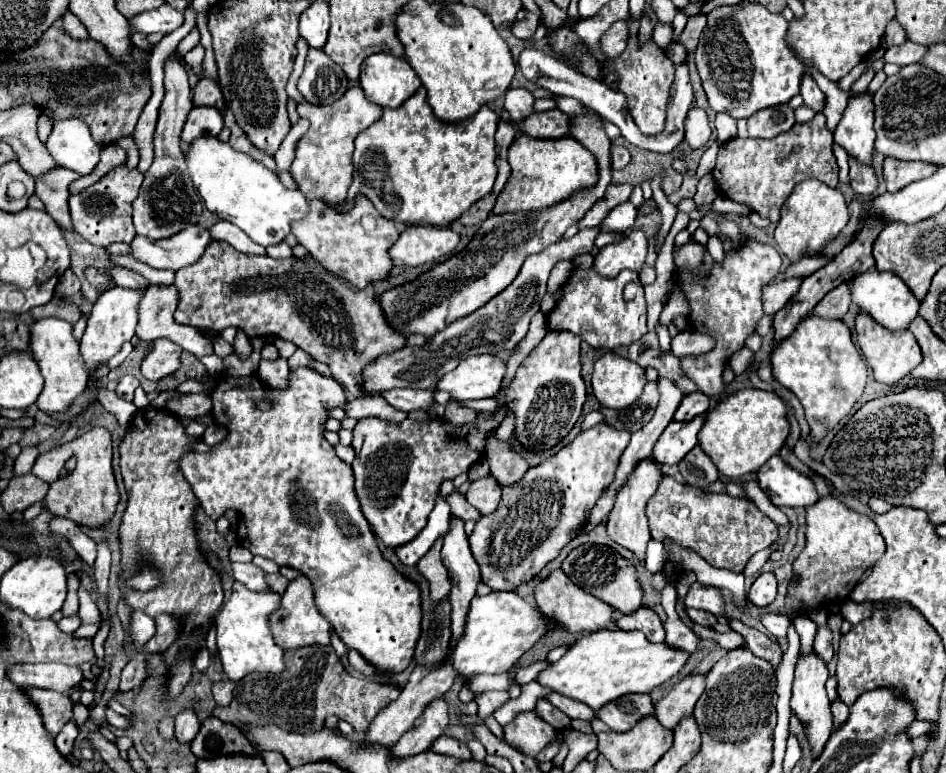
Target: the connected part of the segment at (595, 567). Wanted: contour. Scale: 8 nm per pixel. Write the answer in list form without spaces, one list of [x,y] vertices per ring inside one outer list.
[[[584,543],[580,547],[576,547],[562,563],[564,573],[586,593],[592,593],[594,597],[602,599],[604,603],[612,605],[616,611],[620,613],[632,613],[640,607],[642,603],[642,591],[638,585],[638,577],[636,577],[636,567],[632,565],[632,561],[620,557],[616,551],[612,551],[610,547],[604,545],[592,545],[592,543]]]

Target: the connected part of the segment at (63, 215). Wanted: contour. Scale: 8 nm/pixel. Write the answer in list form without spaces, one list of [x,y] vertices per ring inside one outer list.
[[[56,167],[48,175],[36,179],[36,195],[44,201],[46,211],[54,217],[54,221],[68,231],[72,231],[72,219],[68,219],[68,185],[78,177],[80,175],[74,171]]]

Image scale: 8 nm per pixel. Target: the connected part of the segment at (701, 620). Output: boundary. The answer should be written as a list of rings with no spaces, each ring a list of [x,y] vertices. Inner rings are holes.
[[[686,609],[688,617],[698,623],[698,625],[704,625],[704,627],[712,627],[718,623],[718,619],[714,615],[710,615],[708,611],[700,611],[700,609]]]

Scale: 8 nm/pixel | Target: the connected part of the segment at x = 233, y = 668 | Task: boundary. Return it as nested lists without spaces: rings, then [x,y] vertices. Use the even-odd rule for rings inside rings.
[[[234,583],[234,591],[228,603],[224,603],[222,611],[216,615],[216,633],[218,633],[218,657],[226,675],[232,681],[244,679],[252,671],[274,673],[284,671],[284,651],[276,645],[274,635],[268,627],[268,619],[272,611],[278,609],[280,595],[276,593],[254,593],[246,589],[242,583]]]

